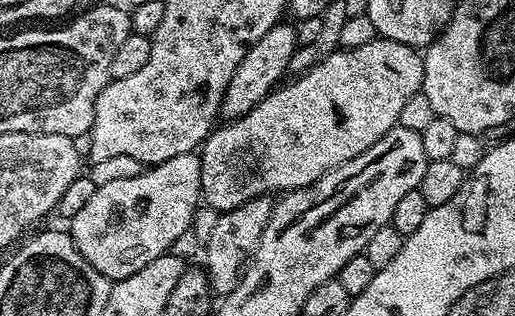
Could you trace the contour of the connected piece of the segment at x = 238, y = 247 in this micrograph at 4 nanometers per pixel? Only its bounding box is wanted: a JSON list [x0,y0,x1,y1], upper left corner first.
[204,196,274,297]

